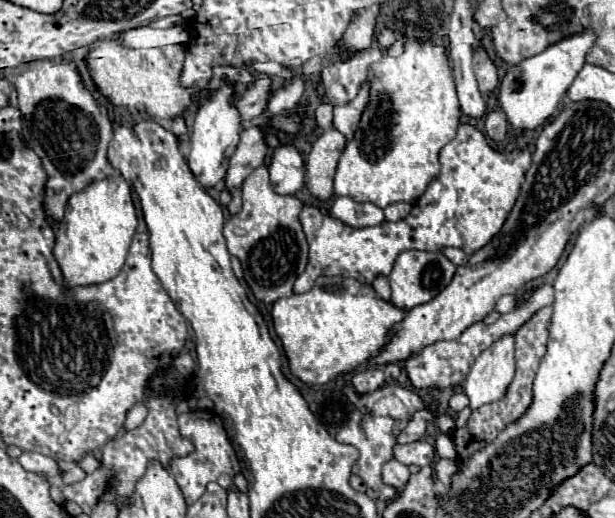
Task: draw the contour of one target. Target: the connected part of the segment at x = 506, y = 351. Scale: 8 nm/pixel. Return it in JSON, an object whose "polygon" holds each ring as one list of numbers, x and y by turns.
{"polygon":[[505,335,477,357,465,379,463,391,469,397,469,409,475,411,485,403,503,399,513,375,515,343,513,335]]}

